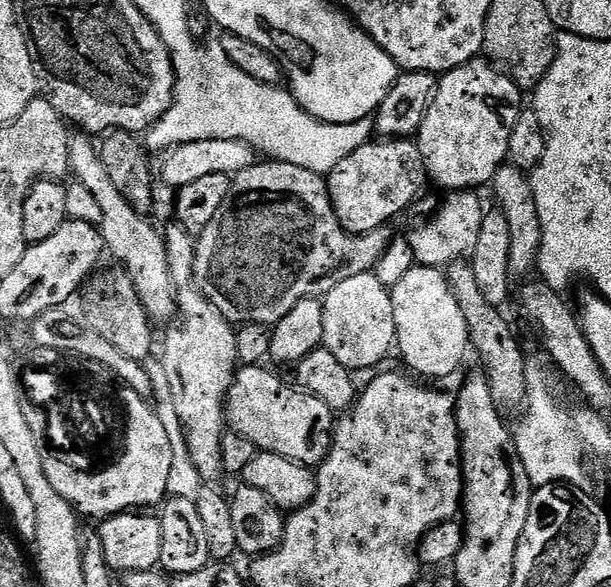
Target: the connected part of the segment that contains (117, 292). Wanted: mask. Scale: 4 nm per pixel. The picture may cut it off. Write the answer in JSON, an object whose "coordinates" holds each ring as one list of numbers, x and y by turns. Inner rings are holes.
{"coordinates":[[111,266,105,272,97,271,87,279,82,288,84,296,84,316,89,328,93,328,106,342,112,343,126,358,134,358,143,362,148,356,153,355,152,328,154,322,146,314,142,306,142,298,138,298,138,290,130,288,130,274,119,266]]}

